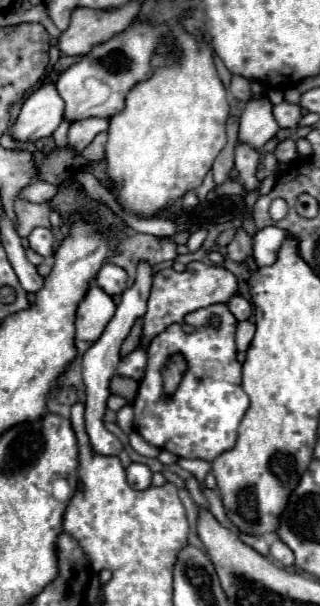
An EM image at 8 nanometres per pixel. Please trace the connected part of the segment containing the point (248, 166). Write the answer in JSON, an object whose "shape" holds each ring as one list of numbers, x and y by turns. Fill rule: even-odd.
{"shape":[[243,141,237,143,237,147,235,147,235,167,239,171,241,185,247,193,253,191,253,189,259,189,259,185,261,185,259,179,257,179,259,161,261,161,261,153,255,147,251,147]]}

